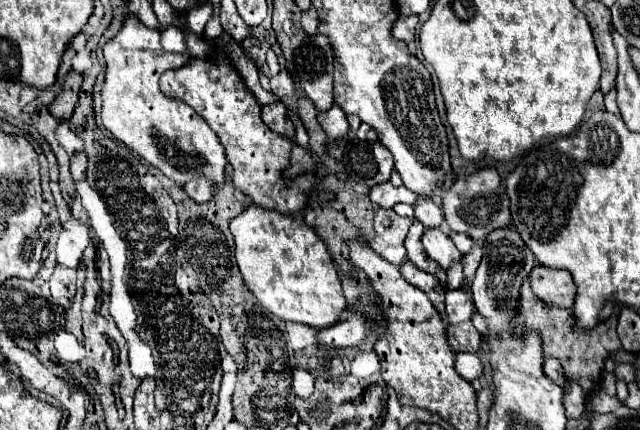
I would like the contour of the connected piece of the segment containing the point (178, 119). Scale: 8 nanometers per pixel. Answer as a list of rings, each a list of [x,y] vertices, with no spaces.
[[[130,18],[124,22],[122,30],[118,32],[116,38],[112,38],[104,46],[104,60],[106,60],[106,82],[102,88],[102,124],[104,128],[122,144],[126,144],[132,152],[136,152],[140,158],[144,158],[148,164],[156,166],[164,176],[168,176],[172,182],[178,186],[184,186],[190,182],[196,172],[206,176],[214,186],[224,182],[224,172],[226,172],[226,154],[224,148],[218,140],[218,136],[210,130],[210,126],[192,110],[186,108],[184,104],[178,104],[176,100],[166,100],[158,88],[160,76],[170,70],[186,64],[188,54],[170,54],[164,52],[160,46],[160,30],[150,30],[138,20]]]

